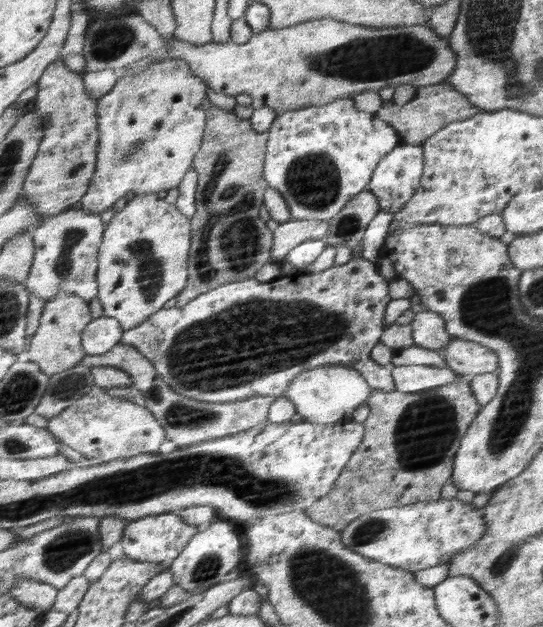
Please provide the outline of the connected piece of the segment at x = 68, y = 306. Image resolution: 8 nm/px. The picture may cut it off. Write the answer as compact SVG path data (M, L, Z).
M72 293L56 295L56 298L46 305L42 325L36 331L34 339L30 341L28 349L30 359L39 363L43 371L52 376L82 364L82 359L88 357L84 349L83 335L92 321L95 319L92 317L89 300Z

